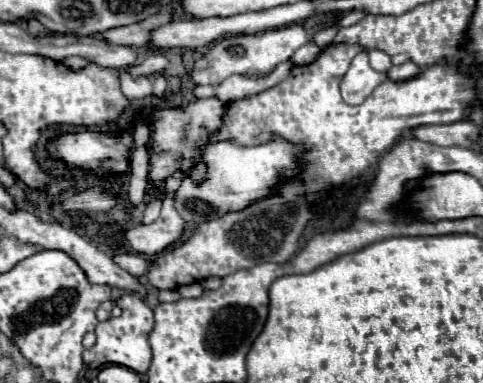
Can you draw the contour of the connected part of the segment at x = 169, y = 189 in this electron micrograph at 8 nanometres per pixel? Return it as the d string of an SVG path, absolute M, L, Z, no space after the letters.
M176 173L166 183L166 201L162 203L162 213L152 225L138 225L128 231L130 247L144 255L158 255L172 243L176 243L184 231L184 219L174 209L174 191L184 175Z

